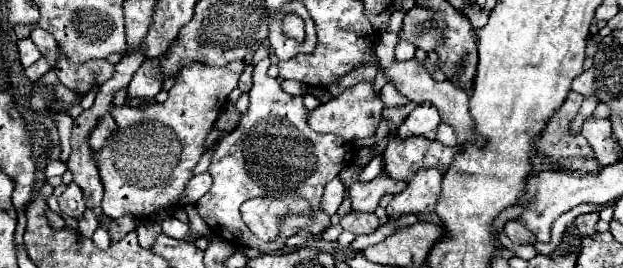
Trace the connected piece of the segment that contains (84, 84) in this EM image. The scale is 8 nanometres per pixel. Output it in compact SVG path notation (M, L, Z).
M58 48L58 52L60 56L54 70L60 82L64 82L64 86L72 90L80 90L80 94L86 94L94 84L106 82L114 72L114 66L106 60L88 60L82 64L74 64L74 62L68 62L62 48Z

